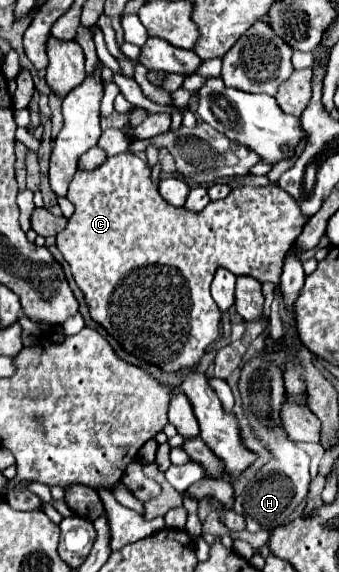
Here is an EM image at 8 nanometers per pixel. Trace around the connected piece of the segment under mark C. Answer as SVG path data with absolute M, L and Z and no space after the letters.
M129 153L107 157L91 171L79 169L69 185L67 199L75 205L75 213L67 221L67 227L57 235L57 249L69 263L73 279L85 295L91 319L115 337L127 353L143 359L145 363L157 365L165 373L187 371L181 381L181 391L189 399L199 421L201 439L219 459L225 461L225 473L237 477L255 461L255 455L243 447L235 415L223 411L217 393L207 383L207 377L193 371L207 345L211 345L219 335L221 311L209 293L209 285L219 267L229 269L233 275L247 275L255 277L259 283L269 281L277 285L283 259L295 237L303 231L307 217L301 213L297 201L287 191L279 189L279 185L235 187L225 199L211 201L201 213L175 209L161 197L147 163Z

